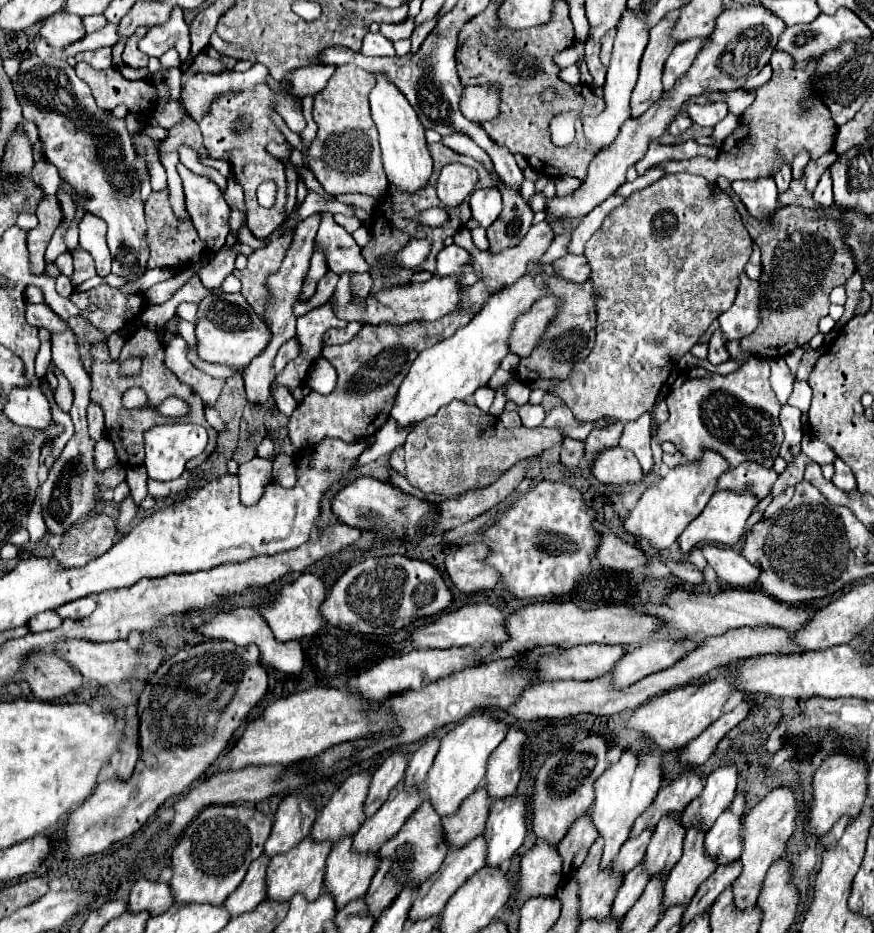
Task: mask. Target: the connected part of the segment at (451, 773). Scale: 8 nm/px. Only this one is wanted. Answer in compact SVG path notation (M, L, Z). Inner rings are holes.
M476 714L476 716L466 718L462 724L458 724L454 730L450 730L442 738L440 750L426 778L428 800L432 802L432 808L438 812L440 818L456 814L460 804L482 786L486 762L492 750L504 740L506 730L508 726L500 720L494 720L490 714Z

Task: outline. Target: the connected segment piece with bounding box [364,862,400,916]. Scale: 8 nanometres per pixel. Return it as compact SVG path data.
M382 862L376 876L372 878L372 884L370 884L366 896L364 896L368 912L372 916L380 916L382 910L386 906L390 906L390 902L398 896L398 892L400 892L400 884L390 878L388 862Z

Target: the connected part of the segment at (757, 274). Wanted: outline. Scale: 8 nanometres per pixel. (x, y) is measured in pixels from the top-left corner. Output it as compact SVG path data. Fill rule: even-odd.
M754 244L754 252L746 264L746 274L752 280L760 280L762 278L762 260L760 260L760 248Z

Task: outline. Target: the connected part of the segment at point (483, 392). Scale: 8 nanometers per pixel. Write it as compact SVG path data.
M480 386L480 390L474 392L474 402L476 402L476 406L480 406L480 410L488 412L490 406L492 406L492 402L494 402L494 394L496 394L496 392L494 392L490 386Z

